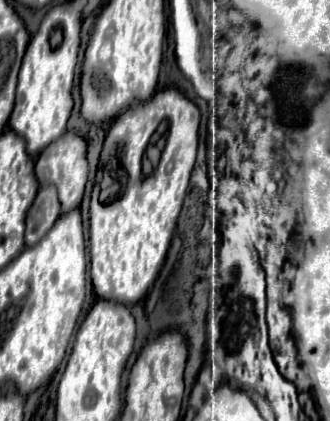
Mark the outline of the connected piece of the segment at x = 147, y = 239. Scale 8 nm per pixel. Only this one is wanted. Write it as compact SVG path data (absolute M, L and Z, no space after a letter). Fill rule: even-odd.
M162 89L148 101L132 103L106 133L90 199L90 277L100 299L138 303L164 263L198 145L200 111L194 103L190 111L186 103L190 101L176 89ZM162 119L170 119L180 129L174 127L172 141L168 141L152 173L146 175L142 171L144 151Z

